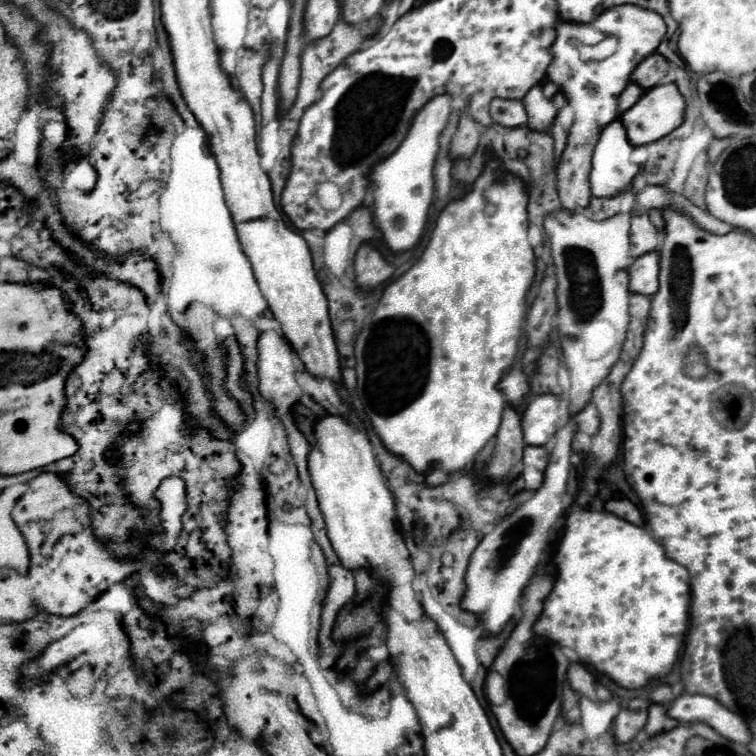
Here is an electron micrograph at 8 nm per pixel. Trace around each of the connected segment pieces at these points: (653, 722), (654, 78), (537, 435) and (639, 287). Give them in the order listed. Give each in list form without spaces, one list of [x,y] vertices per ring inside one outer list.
[[[654,703],[650,705],[650,713],[648,713],[648,723],[644,727],[644,731],[648,735],[656,735],[656,733],[662,733],[662,731],[670,731],[678,727],[678,721],[672,719],[668,713],[666,713],[666,707],[660,705],[660,703]]]
[[[652,53],[648,55],[632,73],[632,81],[636,81],[638,85],[642,85],[644,89],[652,89],[654,85],[660,83],[660,79],[668,73],[668,59],[660,53]]]
[[[552,393],[534,395],[526,411],[522,413],[522,429],[524,429],[524,441],[528,445],[546,445],[556,429],[560,419],[560,397]]]
[[[658,251],[646,253],[644,257],[638,257],[630,269],[630,291],[642,293],[642,295],[654,295],[660,287],[658,273],[660,273],[660,255]]]

